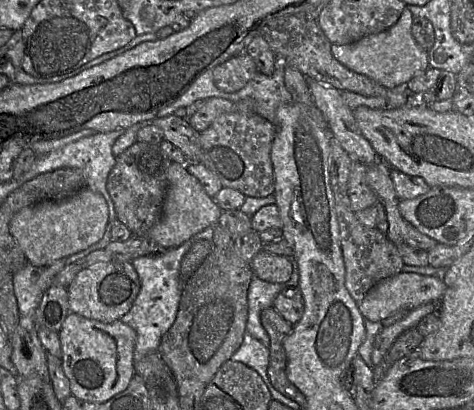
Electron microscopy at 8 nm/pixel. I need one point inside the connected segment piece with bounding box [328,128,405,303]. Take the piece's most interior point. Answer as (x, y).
(369, 256)

